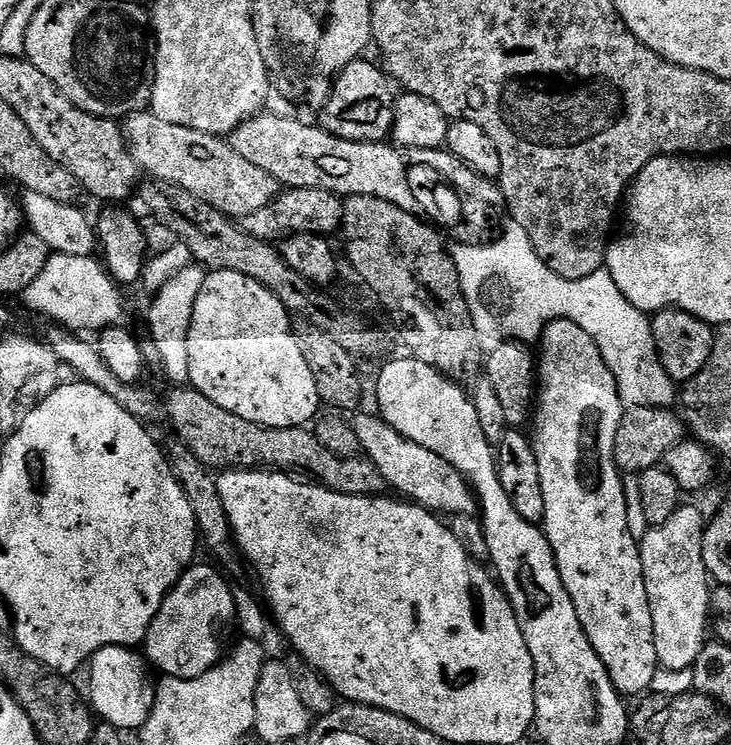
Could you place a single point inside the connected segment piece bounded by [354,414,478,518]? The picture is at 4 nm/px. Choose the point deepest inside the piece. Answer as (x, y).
(415, 473)

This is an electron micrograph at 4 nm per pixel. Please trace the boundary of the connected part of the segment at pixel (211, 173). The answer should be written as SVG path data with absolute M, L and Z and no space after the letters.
M150 110L125 117L122 131L128 153L143 171L145 168L152 175L149 177L153 181L190 190L194 198L202 198L202 202L214 206L229 218L239 218L260 210L281 191L282 186L273 176L246 162L246 158L235 152L227 139L166 122Z

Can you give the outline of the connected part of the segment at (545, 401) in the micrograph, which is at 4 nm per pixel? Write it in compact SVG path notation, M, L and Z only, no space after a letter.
M553 320L544 328L544 335L538 341L539 364L538 364L538 403L534 408L534 424L536 420L536 429L530 432L532 449L538 458L538 474L542 478L542 494L546 501L546 514L542 521L544 534L547 536L552 553L556 556L556 565L560 571L562 582L574 602L574 610L578 614L578 622L582 622L582 630L586 638L590 638L590 646L602 658L602 666L610 674L610 682L619 690L621 697L636 696L640 698L649 691L648 688L656 680L658 665L656 662L656 651L654 650L654 618L650 618L650 602L646 598L646 582L642 574L642 558L640 557L640 546L637 537L632 537L632 532L628 529L628 496L624 493L624 480L619 468L616 467L614 458L614 438L618 434L618 422L622 422L626 408L620 402L620 391L616 385L614 374L606 366L606 362L600 353L600 347L594 342L582 326L578 326L569 320Z

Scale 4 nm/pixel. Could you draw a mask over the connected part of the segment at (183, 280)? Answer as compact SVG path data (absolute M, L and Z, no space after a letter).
M189 266L184 268L176 276L170 278L150 300L152 309L148 312L147 335L154 342L154 346L158 346L159 367L164 368L165 374L172 379L171 383L176 386L188 384L190 349L187 348L186 342L192 321L194 302L202 290L205 275L203 267Z

